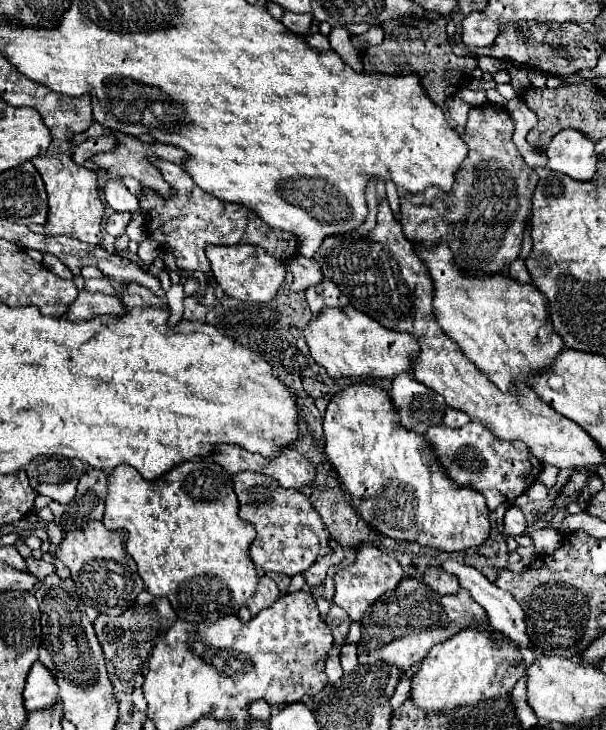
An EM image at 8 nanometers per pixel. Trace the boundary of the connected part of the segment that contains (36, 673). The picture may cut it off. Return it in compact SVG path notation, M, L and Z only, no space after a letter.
M35 662L25 684L23 692L23 706L25 710L37 710L37 708L49 708L49 704L59 702L59 688L57 682L53 680L53 674L41 664Z

